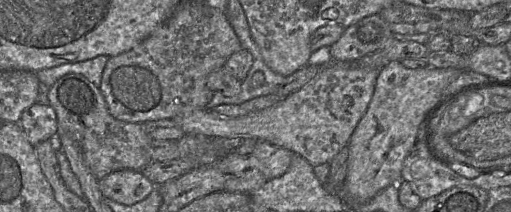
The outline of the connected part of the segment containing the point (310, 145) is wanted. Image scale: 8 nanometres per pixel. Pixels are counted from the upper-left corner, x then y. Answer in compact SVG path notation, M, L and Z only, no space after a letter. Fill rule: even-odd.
M330 63L312 81L268 108L237 118L221 117L208 109L195 109L172 119L186 134L250 136L288 149L317 166L330 163L347 146L370 104L378 73L376 69L350 63Z

